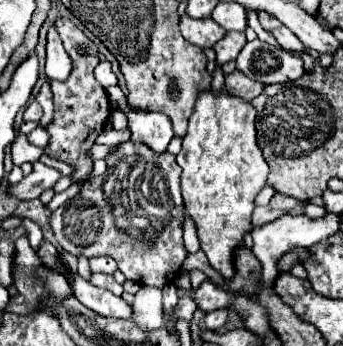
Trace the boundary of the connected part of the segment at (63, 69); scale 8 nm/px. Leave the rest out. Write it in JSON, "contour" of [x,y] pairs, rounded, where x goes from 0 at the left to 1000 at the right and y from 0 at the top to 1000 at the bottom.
{"contour":[[[152,69],[140,81],[140,127],[134,127],[134,220],[163,231],[192,231],[204,214],[204,168],[187,150],[175,98]]]}

